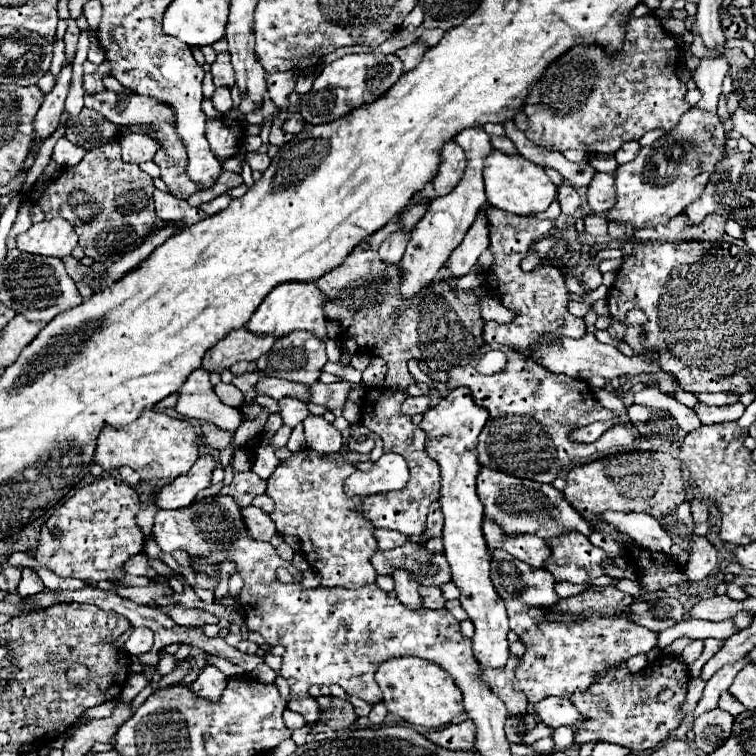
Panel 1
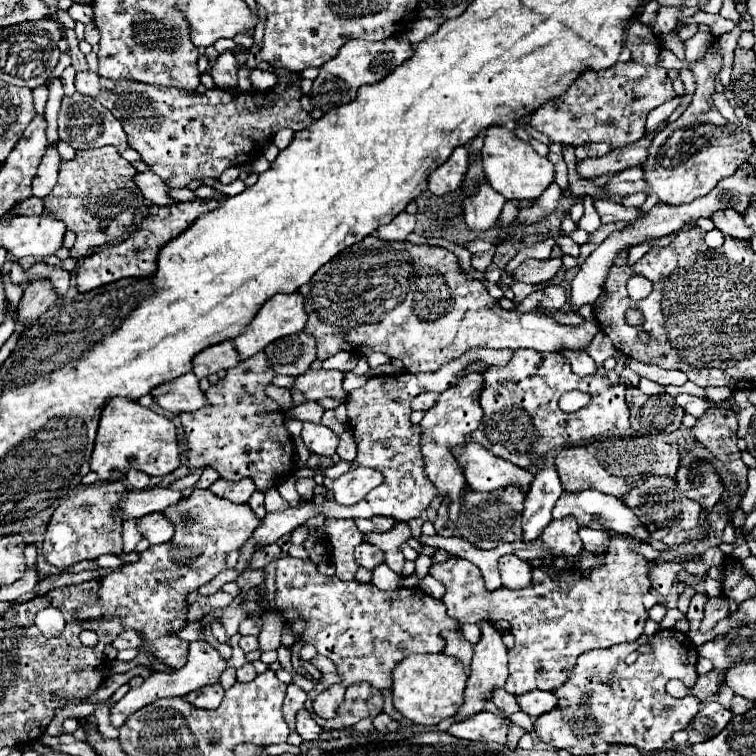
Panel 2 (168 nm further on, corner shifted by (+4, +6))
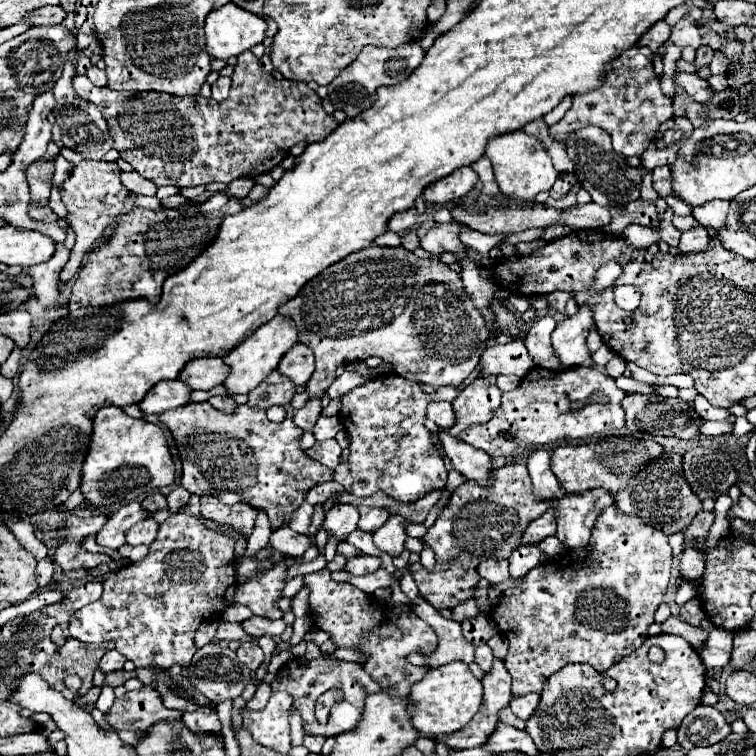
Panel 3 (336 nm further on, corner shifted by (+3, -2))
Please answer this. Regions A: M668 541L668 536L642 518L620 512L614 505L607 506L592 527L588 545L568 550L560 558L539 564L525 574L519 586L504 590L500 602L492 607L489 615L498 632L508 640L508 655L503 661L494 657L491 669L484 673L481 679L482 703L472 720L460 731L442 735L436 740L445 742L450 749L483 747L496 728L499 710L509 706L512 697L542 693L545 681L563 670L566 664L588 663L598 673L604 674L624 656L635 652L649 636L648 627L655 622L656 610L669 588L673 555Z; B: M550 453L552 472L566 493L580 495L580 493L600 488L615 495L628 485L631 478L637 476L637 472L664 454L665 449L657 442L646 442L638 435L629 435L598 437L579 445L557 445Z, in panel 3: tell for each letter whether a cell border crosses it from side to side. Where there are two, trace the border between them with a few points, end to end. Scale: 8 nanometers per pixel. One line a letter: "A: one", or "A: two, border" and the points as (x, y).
A: two, border (503, 660), (505, 669), (510, 677), (510, 692), (512, 696)
B: one

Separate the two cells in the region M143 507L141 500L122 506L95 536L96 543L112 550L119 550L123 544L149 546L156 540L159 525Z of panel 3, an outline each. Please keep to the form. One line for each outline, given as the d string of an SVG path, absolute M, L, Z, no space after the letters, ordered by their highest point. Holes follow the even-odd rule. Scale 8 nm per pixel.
M141 500L129 502L122 506L114 515L109 516L108 521L95 536L96 543L112 550L119 550L126 542L126 534L140 520L148 518L151 513L143 507Z
M148 517L140 520L138 524L130 528L126 534L126 542L131 546L144 544L149 546L156 540L159 525L154 518Z

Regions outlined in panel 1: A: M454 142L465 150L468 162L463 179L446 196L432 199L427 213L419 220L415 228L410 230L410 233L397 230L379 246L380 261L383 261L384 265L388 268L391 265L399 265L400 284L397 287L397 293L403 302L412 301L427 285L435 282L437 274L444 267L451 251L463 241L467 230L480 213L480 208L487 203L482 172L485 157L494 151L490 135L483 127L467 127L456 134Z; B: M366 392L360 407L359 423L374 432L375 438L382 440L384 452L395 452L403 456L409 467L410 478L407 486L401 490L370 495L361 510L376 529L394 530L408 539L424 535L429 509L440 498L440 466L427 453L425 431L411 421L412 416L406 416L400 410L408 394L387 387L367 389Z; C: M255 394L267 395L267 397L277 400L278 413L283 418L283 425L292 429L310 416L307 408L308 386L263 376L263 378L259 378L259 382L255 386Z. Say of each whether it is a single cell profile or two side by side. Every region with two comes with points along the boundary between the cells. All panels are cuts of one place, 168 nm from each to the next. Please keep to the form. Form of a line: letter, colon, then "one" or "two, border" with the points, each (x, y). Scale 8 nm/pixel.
A: two, border (410, 233), (402, 256), (398, 261), (399, 264)
B: one
C: two, border (277, 400), (283, 396), (294, 396), (306, 403)

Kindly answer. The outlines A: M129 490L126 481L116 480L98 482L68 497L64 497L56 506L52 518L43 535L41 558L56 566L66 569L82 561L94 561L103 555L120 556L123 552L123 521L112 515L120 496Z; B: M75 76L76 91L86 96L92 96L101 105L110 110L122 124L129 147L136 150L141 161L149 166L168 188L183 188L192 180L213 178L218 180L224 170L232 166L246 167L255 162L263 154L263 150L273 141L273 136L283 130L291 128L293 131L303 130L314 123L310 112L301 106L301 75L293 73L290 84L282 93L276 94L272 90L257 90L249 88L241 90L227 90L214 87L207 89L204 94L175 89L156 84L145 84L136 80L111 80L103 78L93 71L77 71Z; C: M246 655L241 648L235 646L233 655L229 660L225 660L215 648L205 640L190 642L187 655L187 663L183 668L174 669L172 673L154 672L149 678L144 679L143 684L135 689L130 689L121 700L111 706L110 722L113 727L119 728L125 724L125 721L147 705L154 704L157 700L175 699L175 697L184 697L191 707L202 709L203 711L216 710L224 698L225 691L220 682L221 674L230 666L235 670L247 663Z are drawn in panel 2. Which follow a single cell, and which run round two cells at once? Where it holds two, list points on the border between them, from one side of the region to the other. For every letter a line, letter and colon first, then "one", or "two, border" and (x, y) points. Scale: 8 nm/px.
A: one
B: one
C: two, border (219, 684), (213, 683), (199, 687), (184, 697)

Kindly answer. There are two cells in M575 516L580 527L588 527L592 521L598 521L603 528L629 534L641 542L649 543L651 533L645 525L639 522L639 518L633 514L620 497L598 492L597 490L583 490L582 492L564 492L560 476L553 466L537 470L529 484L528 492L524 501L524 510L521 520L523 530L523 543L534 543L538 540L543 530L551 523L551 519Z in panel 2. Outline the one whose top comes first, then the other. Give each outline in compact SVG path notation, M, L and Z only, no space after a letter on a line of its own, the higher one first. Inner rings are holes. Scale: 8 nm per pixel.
M553 466L537 470L529 484L521 520L523 543L534 543L551 523L552 509L564 492L560 476Z
M583 490L582 492L562 492L559 499L556 500L552 509L552 519L565 518L565 516L575 516L580 527L588 527L592 521L598 521L603 528L620 532L620 534L629 534L641 542L649 543L651 533L645 525L639 522L639 518L633 514L620 497L598 492L597 490Z

